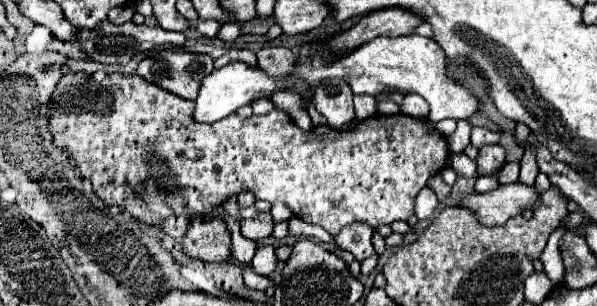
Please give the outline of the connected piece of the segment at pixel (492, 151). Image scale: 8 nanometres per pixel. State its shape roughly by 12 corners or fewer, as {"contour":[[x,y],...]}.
{"contour":[[482,146],[480,176],[494,176],[506,164],[502,146]]}

